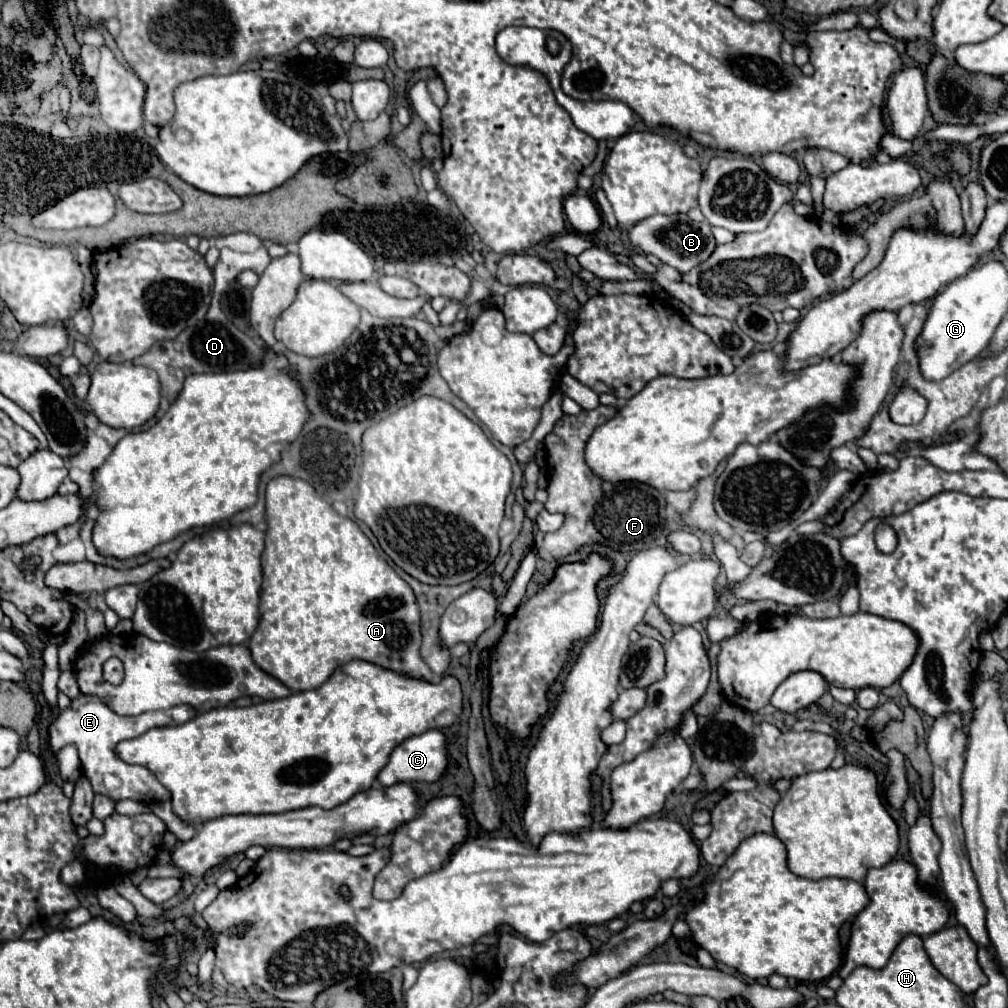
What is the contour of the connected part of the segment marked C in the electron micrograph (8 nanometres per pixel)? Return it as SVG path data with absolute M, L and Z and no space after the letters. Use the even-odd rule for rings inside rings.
M426 731L422 735L410 737L400 743L392 755L388 765L380 771L378 781L382 787L390 787L396 783L436 783L448 767L448 749L446 749L446 735L442 731Z

